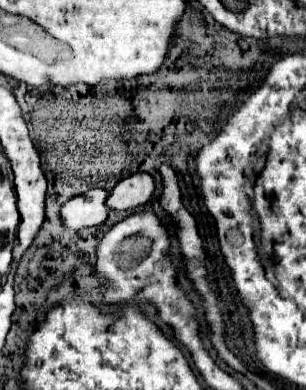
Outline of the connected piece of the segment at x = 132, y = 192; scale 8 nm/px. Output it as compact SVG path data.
M133 173L117 183L107 203L111 209L135 209L145 205L155 193L155 179L149 173Z

